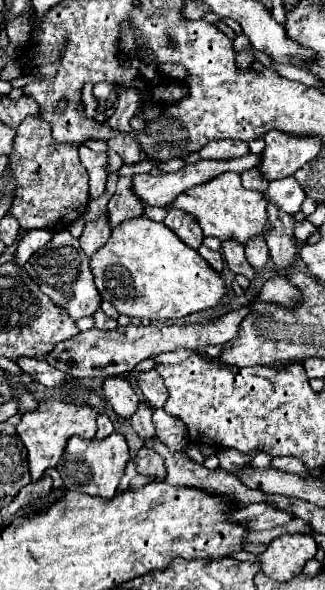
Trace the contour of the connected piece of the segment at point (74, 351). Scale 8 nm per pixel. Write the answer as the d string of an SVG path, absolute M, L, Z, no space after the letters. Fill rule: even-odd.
M244 306L240 310L228 312L220 320L206 324L206 326L178 326L178 324L150 324L150 326L118 326L116 330L88 330L76 334L76 338L70 338L68 342L56 344L48 352L48 364L62 370L64 374L72 378L108 378L108 376L122 376L132 372L142 360L152 358L162 352L170 352L176 348L196 348L202 350L206 344L224 344L238 334L238 324L244 320L250 306Z

